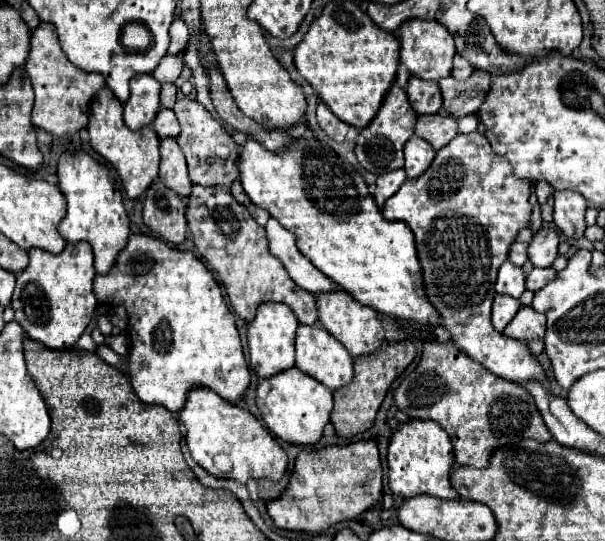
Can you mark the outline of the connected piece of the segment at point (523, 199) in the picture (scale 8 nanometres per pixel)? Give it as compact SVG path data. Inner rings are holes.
M474 131L470 135L456 135L446 147L442 147L424 175L420 175L418 179L408 179L384 203L382 215L390 221L400 219L410 225L416 237L416 249L424 271L426 295L442 315L442 325L452 333L452 341L456 343L456 347L460 347L460 351L484 365L496 377L502 377L518 385L540 383L546 391L552 391L550 379L546 377L538 359L532 355L530 347L526 343L518 343L518 339L498 333L490 323L490 307L496 295L494 283L498 269L504 261L508 261L510 247L516 241L520 229L530 227L532 205L528 203L528 195L528 179L516 179L512 175L512 169L504 163L504 159L490 151L488 139L484 139L482 133ZM470 173L474 175L474 179L466 183L466 175Z

